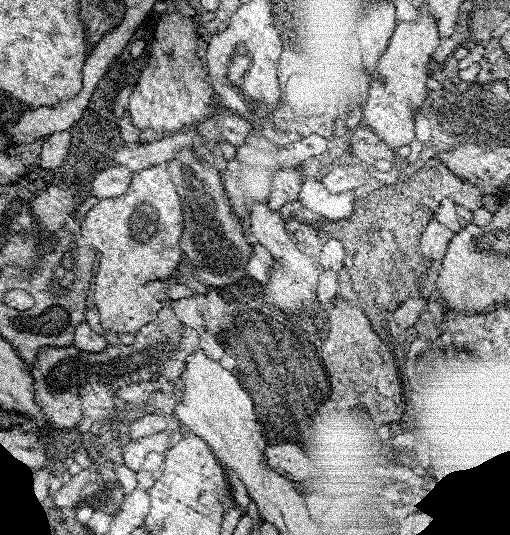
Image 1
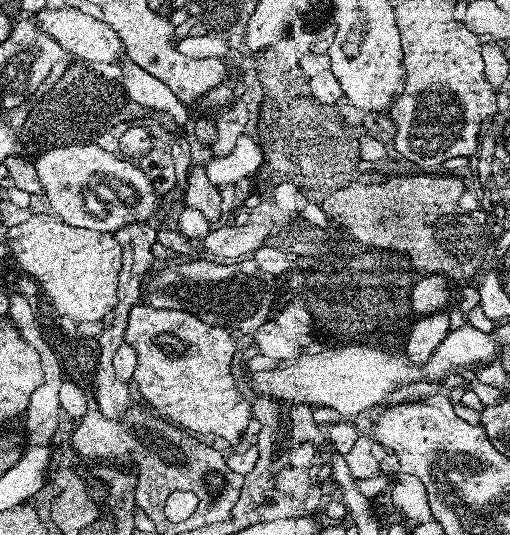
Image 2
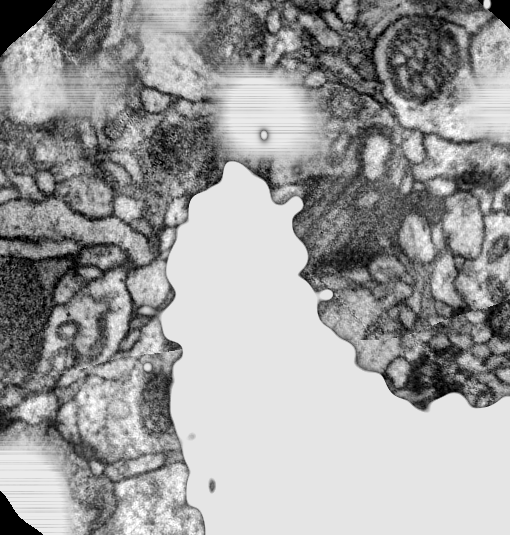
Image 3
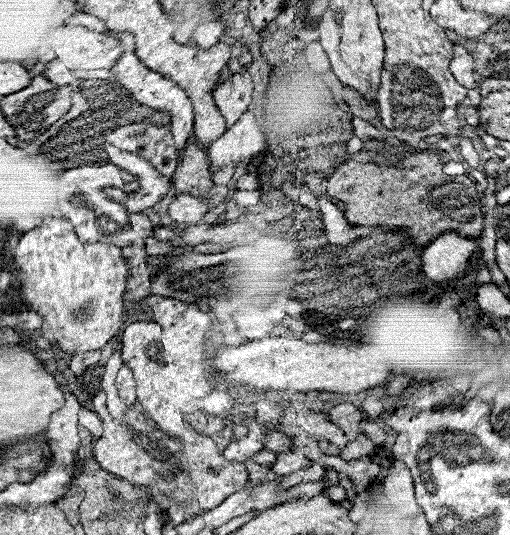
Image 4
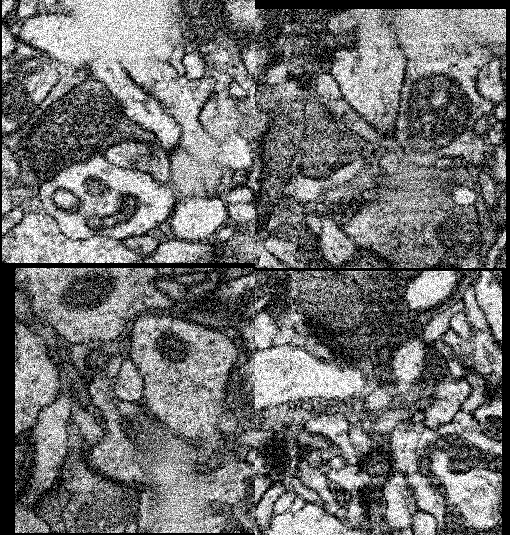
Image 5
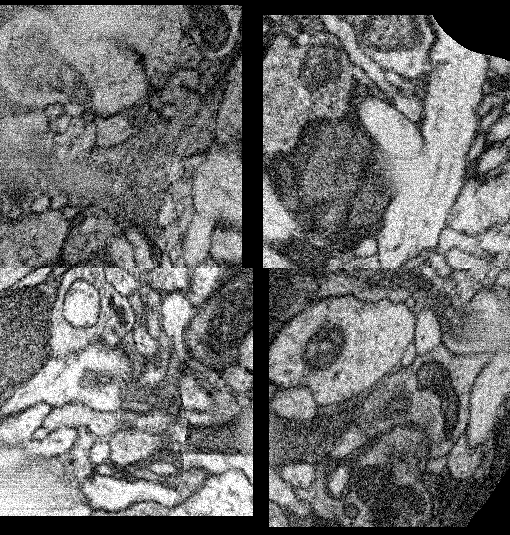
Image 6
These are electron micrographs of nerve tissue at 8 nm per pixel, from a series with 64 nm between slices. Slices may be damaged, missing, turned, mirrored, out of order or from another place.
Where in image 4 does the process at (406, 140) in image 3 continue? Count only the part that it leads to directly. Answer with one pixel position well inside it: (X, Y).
(491, 302)

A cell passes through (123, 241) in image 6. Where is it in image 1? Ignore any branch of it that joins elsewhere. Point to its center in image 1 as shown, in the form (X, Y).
(340, 180)

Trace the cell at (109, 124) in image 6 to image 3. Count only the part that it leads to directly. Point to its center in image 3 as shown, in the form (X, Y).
(155, 101)

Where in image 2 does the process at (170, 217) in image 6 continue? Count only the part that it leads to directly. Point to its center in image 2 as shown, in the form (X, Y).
(288, 198)

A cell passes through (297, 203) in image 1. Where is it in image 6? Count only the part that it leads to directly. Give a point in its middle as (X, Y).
(184, 221)

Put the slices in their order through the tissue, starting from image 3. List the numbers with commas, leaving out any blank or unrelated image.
3, 5, 4, 2, 1, 6

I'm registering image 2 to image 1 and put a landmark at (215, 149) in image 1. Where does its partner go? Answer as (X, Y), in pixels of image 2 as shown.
(147, 256)

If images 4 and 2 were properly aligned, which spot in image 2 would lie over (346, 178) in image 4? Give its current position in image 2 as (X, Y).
(346, 198)

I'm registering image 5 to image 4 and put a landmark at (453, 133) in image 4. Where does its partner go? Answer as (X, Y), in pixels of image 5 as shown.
(474, 153)

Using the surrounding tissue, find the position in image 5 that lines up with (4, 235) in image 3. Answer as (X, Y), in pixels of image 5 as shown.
(127, 75)

